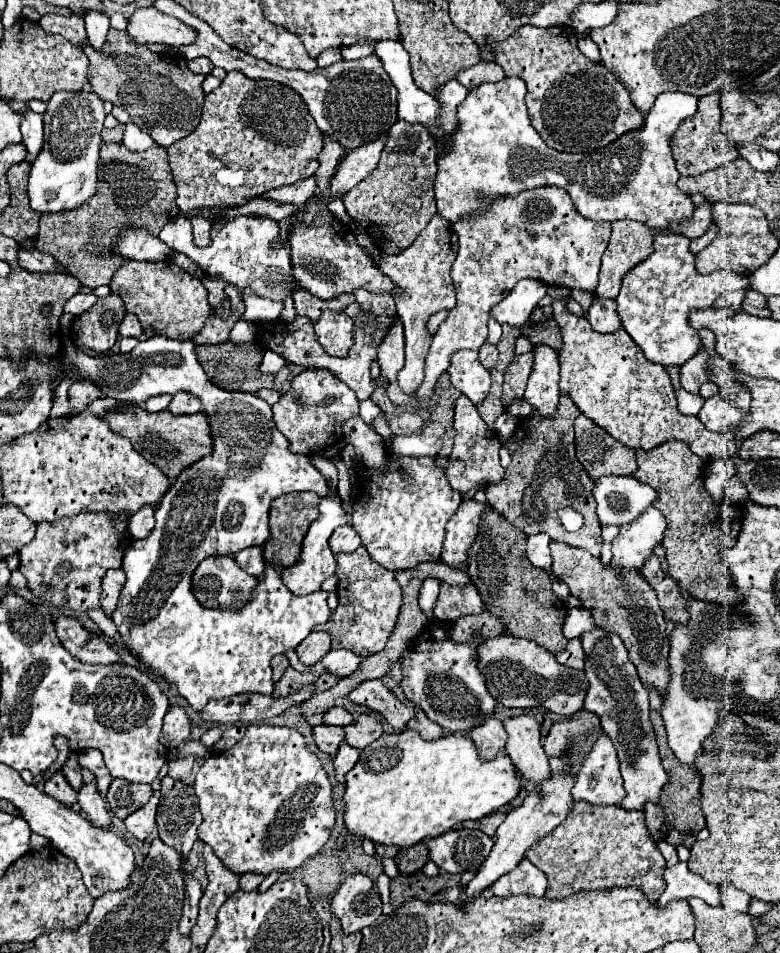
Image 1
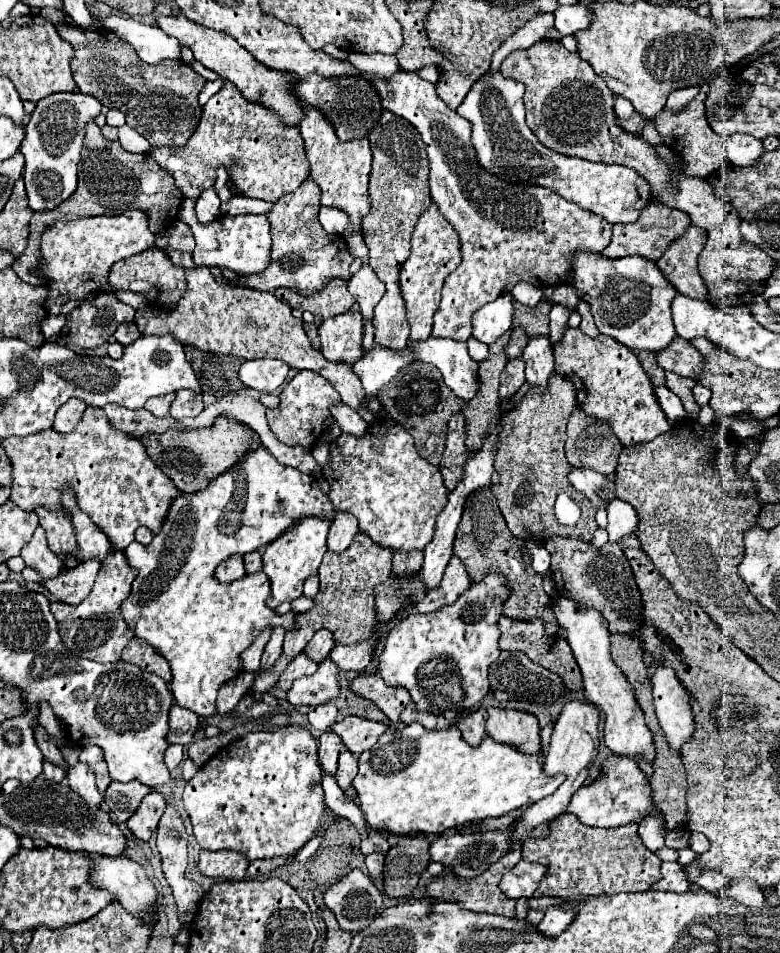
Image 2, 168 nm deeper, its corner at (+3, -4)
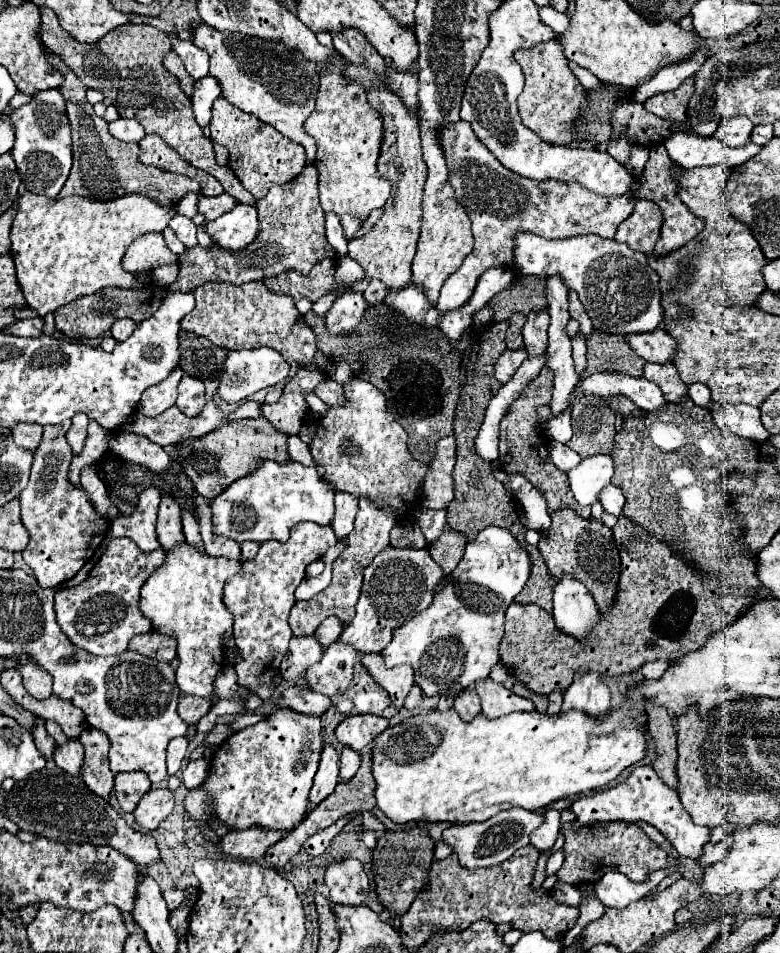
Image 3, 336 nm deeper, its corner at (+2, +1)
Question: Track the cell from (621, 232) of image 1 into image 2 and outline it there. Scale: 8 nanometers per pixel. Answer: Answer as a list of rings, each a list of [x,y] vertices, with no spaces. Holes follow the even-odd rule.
[[[650,203],[642,209],[640,217],[634,223],[618,223],[614,225],[614,235],[610,245],[602,251],[604,257],[608,259],[618,259],[618,257],[626,257],[626,255],[642,255],[650,261],[658,261],[662,257],[662,253],[668,249],[668,245],[680,237],[680,233],[684,233],[684,229],[688,229],[690,225],[690,217],[678,209],[670,209],[666,205],[660,203]]]

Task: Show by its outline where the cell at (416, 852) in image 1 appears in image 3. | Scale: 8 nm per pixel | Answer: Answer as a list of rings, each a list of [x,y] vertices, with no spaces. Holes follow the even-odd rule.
[[[425,824],[415,826],[411,830],[387,830],[379,840],[377,848],[373,850],[373,874],[377,884],[379,902],[393,912],[393,918],[399,918],[405,908],[411,906],[415,896],[423,890],[427,882],[427,872],[433,862],[433,848],[435,842],[429,836]]]

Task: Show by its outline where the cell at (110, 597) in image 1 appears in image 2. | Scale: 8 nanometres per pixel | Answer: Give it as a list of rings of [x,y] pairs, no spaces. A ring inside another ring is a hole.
[[[112,545],[108,557],[102,561],[100,573],[94,581],[90,595],[82,603],[78,603],[78,605],[68,605],[68,603],[60,603],[60,601],[52,603],[52,613],[58,621],[60,637],[72,653],[98,661],[98,663],[120,661],[122,649],[134,637],[134,629],[124,621],[124,617],[120,613],[120,605],[130,595],[132,581],[136,579],[136,575],[138,575],[138,571],[128,565],[124,551],[120,551]]]

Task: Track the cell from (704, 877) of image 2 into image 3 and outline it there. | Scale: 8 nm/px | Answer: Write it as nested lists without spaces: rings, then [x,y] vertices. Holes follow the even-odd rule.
[[[719,842],[719,844],[705,844],[705,848],[703,848],[703,856],[697,858],[697,864],[699,864],[701,868],[707,868],[709,864],[719,862],[725,854],[727,854],[727,846],[725,846],[725,842]]]

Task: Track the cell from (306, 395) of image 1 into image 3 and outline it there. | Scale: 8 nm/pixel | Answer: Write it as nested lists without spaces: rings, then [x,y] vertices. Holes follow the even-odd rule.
[[[299,366],[295,376],[283,388],[283,394],[277,404],[263,404],[263,416],[277,428],[277,432],[293,436],[299,434],[305,416],[309,414],[307,394],[313,394],[317,384],[325,382],[327,374],[317,370],[307,370]]]

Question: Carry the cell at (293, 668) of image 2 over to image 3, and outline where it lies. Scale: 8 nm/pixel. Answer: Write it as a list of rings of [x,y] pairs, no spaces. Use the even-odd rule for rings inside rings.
[[[313,636],[305,638],[291,638],[289,650],[283,656],[281,662],[281,676],[283,680],[295,680],[299,678],[309,666],[313,666],[317,660],[321,660],[323,648],[317,644]]]

